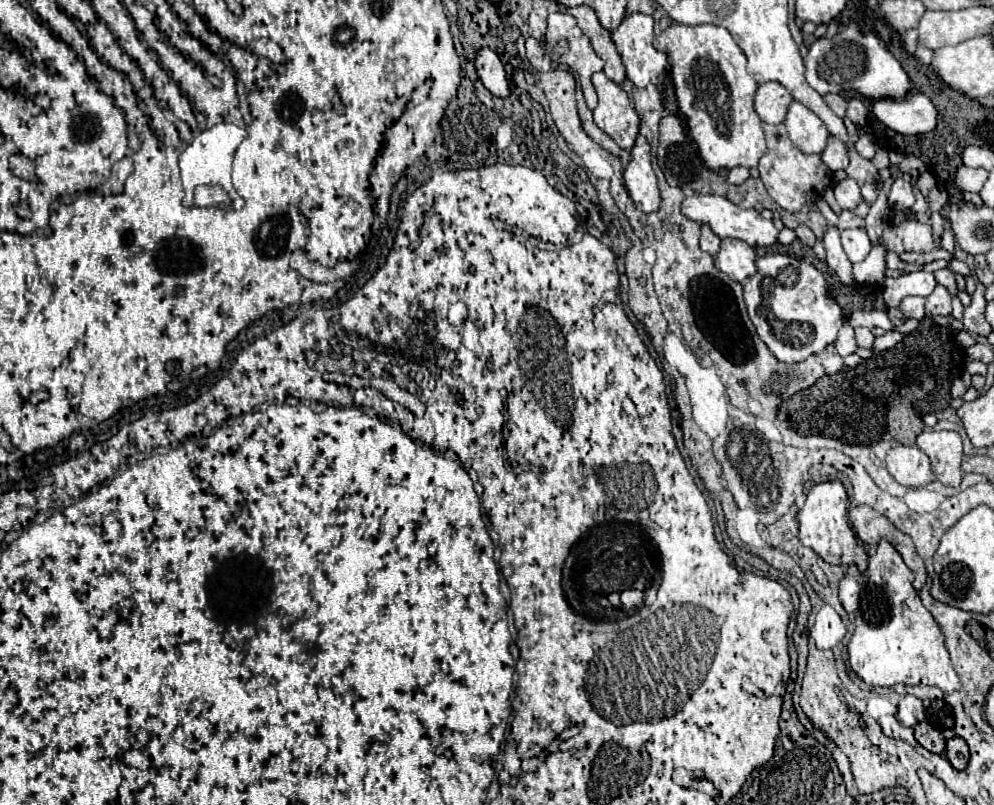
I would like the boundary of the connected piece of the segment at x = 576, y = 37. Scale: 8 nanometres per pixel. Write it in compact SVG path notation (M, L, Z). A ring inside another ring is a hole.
M551 13L549 19L547 19L547 33L545 33L545 45L547 45L547 53L551 55L551 59L555 63L561 63L561 65L569 65L571 71L579 77L581 81L581 87L583 87L583 93L585 93L585 99L587 99L587 107L589 109L595 109L597 107L597 93L593 89L593 83L591 83L591 75L595 71L601 71L603 69L603 61L595 55L589 39L581 33L581 29L577 27L577 21L573 15L569 13Z

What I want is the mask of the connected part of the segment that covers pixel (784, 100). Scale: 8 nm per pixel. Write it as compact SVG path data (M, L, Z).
M763 83L755 93L755 111L763 123L779 125L785 121L791 101L791 93L781 83Z

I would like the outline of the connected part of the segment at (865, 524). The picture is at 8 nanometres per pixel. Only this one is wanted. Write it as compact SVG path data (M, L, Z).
M867 505L851 507L849 519L851 519L851 525L863 543L877 545L881 539L887 539L903 555L905 565L913 571L913 575L915 575L913 587L919 591L925 585L927 571L925 571L923 559L917 555L915 545L909 535L899 531L885 515L881 515L879 511L875 511L873 507L867 507Z

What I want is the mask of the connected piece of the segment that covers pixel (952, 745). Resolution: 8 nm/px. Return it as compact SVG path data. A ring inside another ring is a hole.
M953 737L953 739L947 741L947 751L945 751L945 755L947 755L947 759L951 761L951 765L953 765L957 771L965 769L967 763L969 763L969 747L967 747L967 743L965 743L961 737Z

